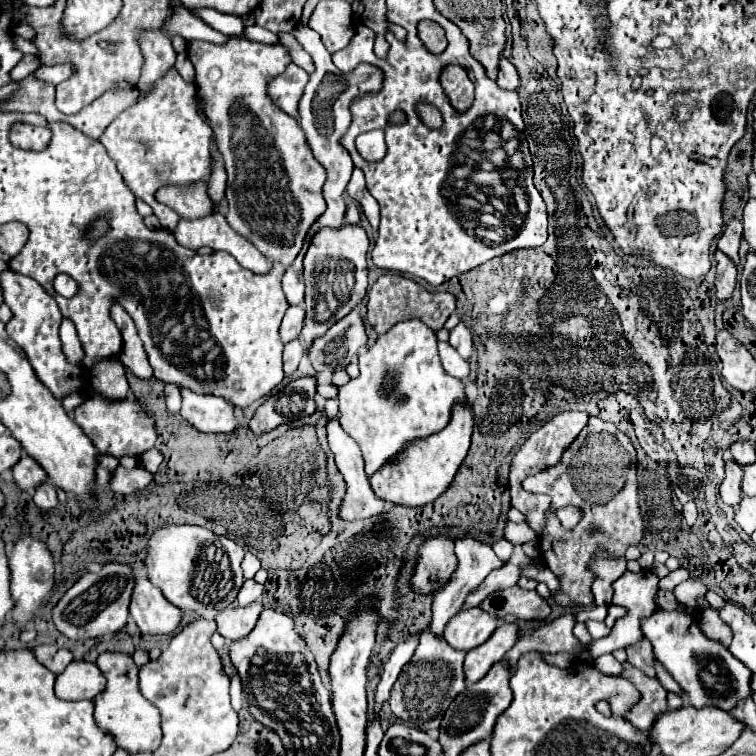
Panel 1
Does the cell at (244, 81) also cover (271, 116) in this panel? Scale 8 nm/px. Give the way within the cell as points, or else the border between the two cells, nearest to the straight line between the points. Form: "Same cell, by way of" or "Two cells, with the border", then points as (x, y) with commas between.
Same cell, by way of (257, 97), (261, 113)

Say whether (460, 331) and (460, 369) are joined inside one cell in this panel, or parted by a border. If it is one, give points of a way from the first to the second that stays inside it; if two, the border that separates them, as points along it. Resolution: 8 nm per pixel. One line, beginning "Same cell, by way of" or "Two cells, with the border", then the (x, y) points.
Two cells, with the border (448, 342), (457, 350), (457, 353), (459, 353), (459, 355), (461, 355), (463, 359), (467, 360)

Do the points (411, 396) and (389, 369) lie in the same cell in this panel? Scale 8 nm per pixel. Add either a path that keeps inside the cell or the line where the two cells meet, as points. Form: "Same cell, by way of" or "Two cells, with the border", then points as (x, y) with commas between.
Same cell, by way of (407, 375)

